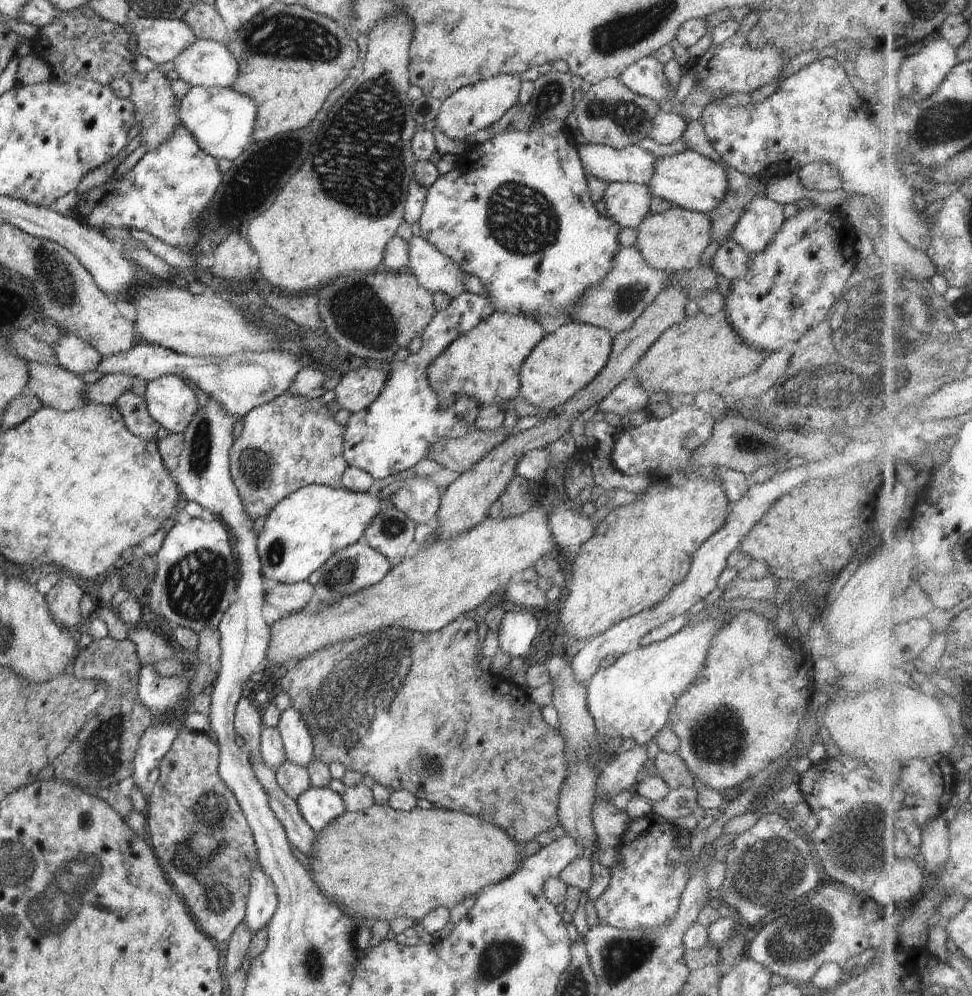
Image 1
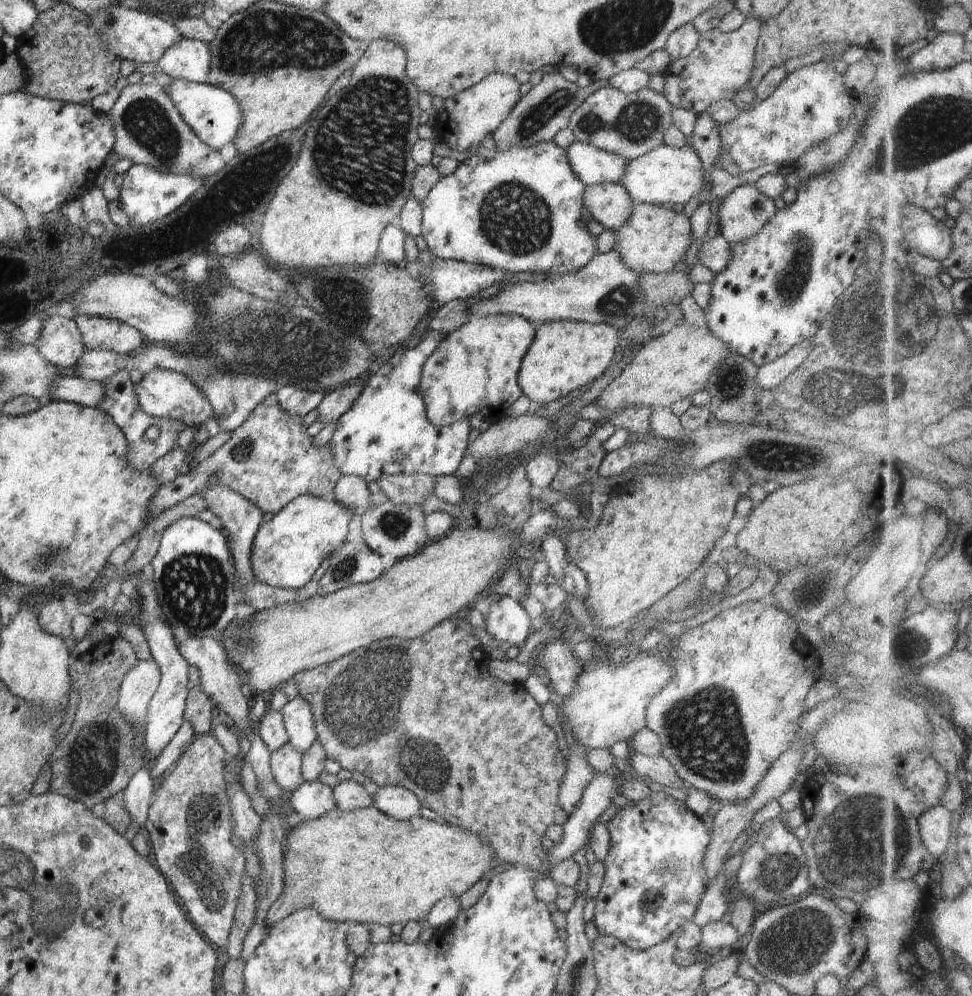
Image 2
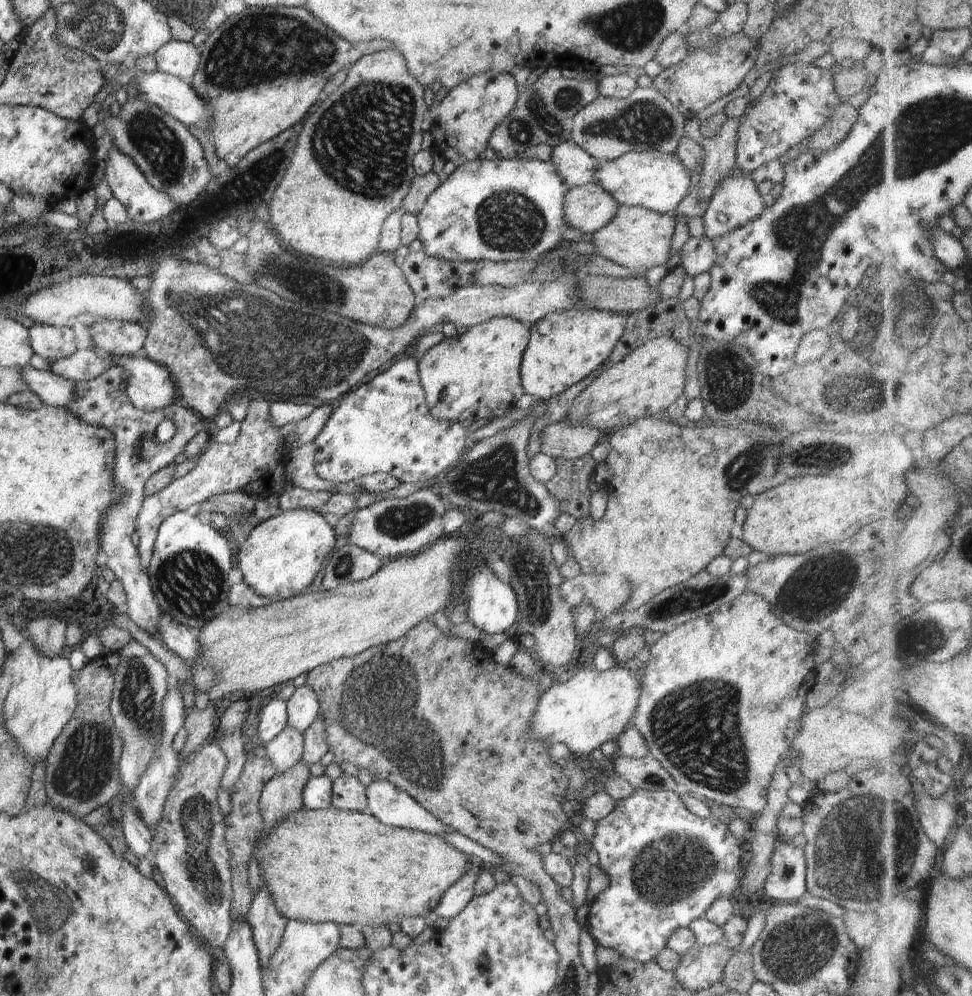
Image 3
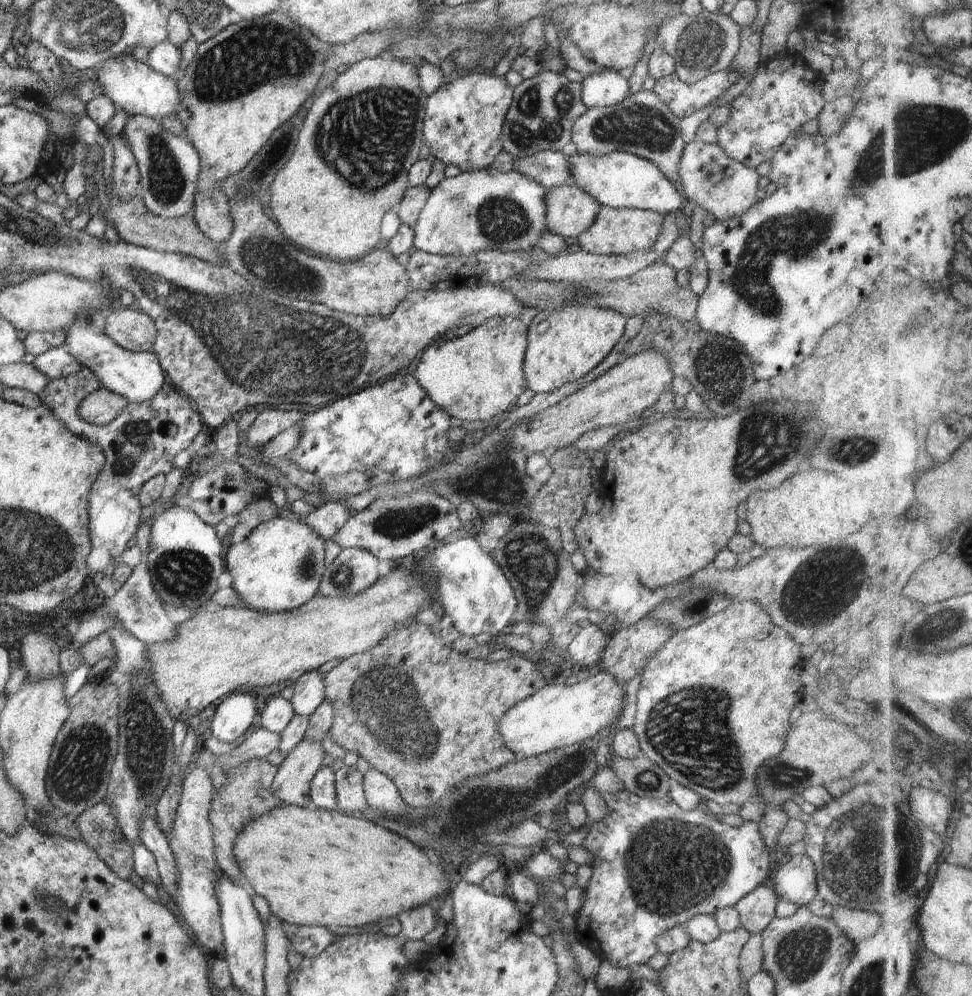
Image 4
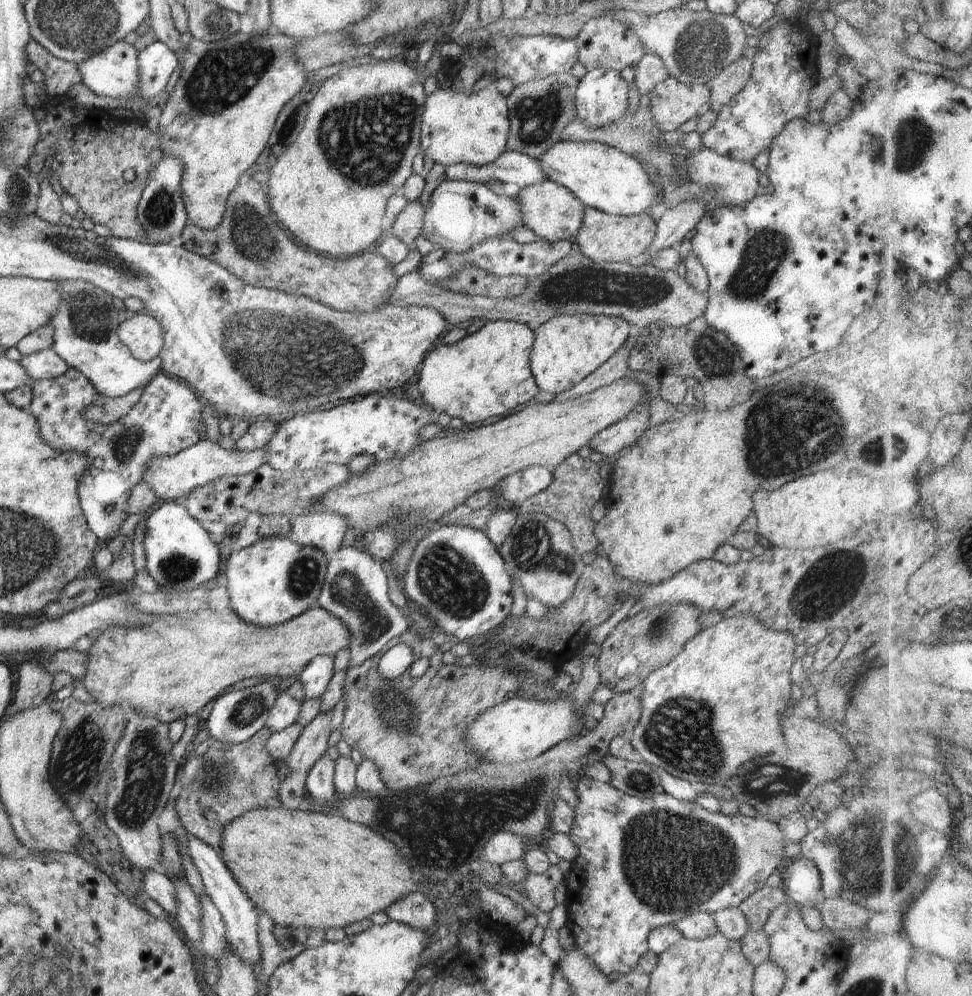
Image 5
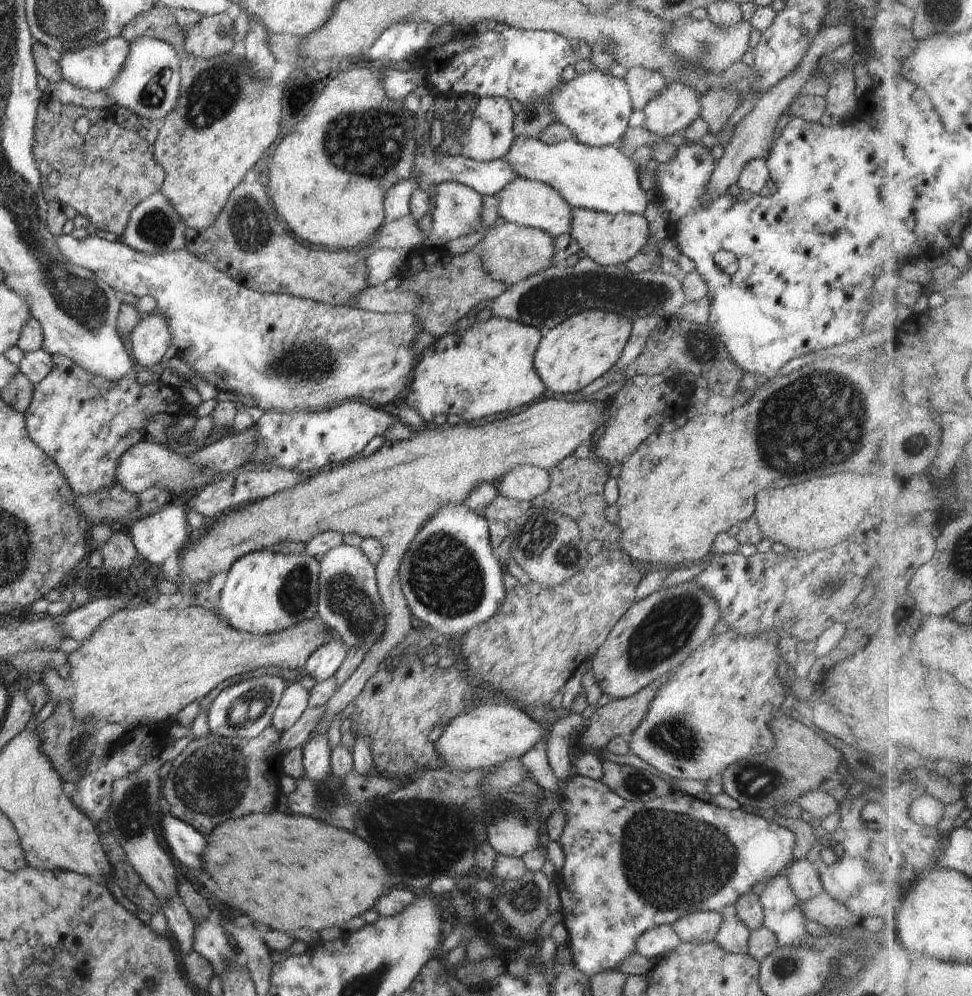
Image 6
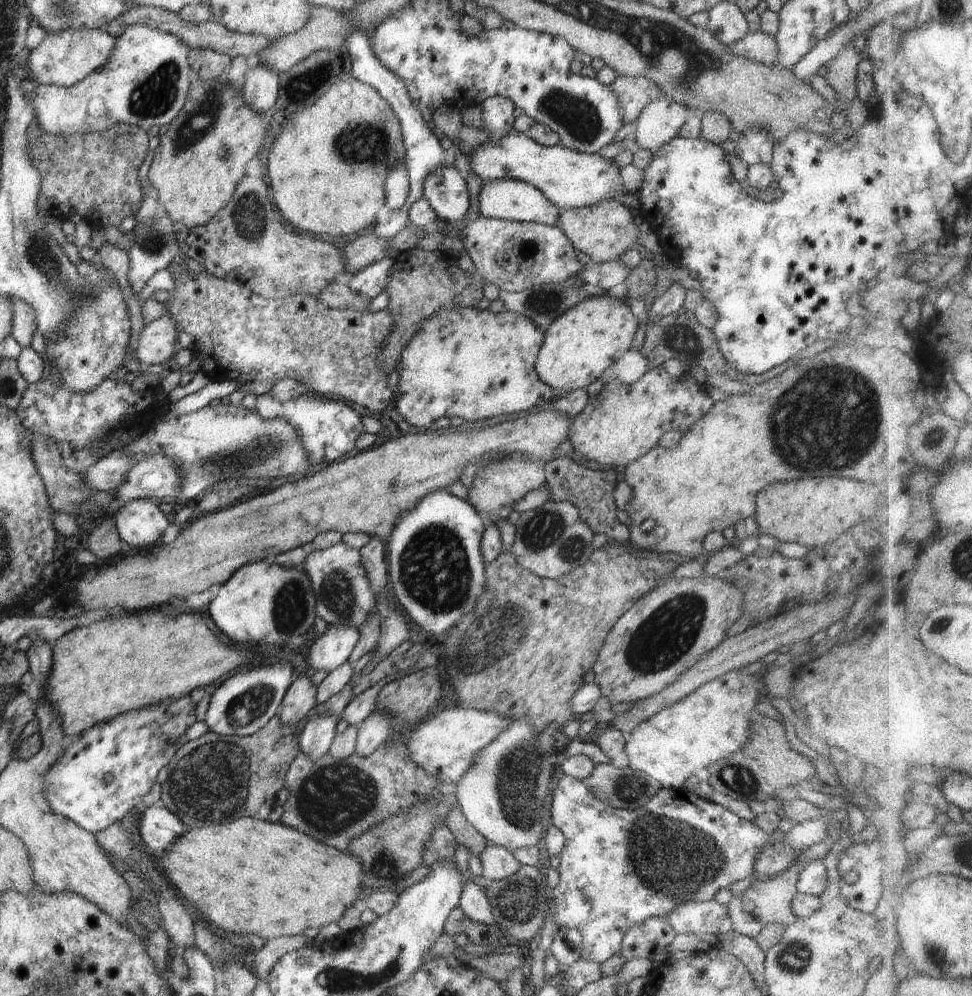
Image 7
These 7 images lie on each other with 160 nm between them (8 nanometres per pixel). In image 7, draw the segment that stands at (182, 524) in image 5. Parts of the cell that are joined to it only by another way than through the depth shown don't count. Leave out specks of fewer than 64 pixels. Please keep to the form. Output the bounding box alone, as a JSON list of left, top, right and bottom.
[114,499,170,550]

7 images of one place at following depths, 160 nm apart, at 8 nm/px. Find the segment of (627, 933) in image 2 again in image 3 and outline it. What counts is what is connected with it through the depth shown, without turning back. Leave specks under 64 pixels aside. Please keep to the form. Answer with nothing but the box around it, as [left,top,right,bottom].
[585,788,749,963]

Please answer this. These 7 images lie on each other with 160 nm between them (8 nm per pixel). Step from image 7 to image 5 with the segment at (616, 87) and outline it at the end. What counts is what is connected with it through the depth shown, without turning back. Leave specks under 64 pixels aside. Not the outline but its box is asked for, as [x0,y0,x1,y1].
[633,52,669,97]

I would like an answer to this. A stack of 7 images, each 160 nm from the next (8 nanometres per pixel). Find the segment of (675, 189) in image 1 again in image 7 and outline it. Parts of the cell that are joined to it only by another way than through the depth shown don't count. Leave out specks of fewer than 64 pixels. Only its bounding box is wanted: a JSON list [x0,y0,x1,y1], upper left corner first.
[464,133,640,216]

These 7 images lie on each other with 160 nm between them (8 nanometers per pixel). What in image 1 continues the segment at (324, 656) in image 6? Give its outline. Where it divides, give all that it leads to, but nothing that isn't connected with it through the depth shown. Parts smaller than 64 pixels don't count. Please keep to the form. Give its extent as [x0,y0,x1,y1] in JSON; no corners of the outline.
[277,708,313,767]

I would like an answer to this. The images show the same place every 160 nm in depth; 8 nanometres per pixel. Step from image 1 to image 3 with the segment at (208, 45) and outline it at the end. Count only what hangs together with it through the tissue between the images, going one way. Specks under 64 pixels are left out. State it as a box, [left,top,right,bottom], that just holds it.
[154,39,201,81]

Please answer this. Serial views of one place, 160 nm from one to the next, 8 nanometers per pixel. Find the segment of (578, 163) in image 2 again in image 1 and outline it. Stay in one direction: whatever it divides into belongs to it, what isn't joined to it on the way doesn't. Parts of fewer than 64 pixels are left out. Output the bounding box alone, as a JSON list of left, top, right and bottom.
[577,143,656,185]

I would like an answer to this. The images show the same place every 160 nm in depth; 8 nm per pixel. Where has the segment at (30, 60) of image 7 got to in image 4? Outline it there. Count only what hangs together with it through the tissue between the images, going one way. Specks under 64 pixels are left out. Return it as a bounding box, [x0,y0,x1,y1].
[94,53,182,120]

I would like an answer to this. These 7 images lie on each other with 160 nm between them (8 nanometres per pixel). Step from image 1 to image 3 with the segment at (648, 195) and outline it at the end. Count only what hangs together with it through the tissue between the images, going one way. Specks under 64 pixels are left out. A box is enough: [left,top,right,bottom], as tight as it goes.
[564,183,619,238]

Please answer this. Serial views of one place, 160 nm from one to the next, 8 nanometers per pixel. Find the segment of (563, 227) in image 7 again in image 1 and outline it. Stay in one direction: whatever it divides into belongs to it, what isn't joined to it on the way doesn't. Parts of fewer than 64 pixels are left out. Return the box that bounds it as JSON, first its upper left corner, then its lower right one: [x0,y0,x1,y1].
[634,205,712,273]

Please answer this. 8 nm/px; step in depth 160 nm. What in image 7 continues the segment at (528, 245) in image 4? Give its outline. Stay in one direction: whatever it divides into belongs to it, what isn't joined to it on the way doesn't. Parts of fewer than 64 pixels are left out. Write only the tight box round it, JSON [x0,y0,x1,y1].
[423,167,470,224]

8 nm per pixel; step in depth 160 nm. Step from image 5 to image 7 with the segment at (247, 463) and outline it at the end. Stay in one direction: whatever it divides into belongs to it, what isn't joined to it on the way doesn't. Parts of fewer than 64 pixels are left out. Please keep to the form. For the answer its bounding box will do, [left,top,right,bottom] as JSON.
[81,448,133,491]

